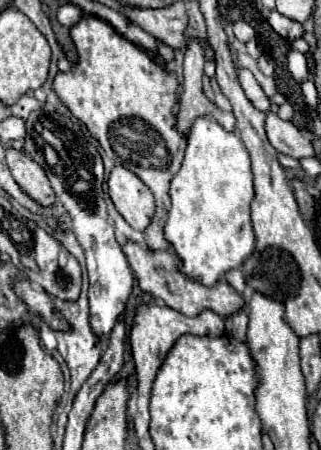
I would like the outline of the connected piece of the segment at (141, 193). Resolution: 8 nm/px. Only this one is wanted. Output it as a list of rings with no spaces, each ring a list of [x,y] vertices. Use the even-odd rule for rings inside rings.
[[[114,167],[108,177],[108,193],[116,211],[132,229],[144,231],[154,215],[154,197],[148,187],[128,169]]]

